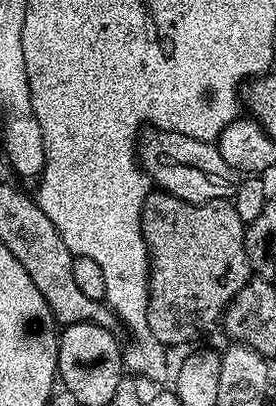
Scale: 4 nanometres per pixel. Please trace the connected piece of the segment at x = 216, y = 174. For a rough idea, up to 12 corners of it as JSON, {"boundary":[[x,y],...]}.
{"boundary":[[150,129],[136,148],[155,188],[233,200],[239,172],[214,143]]}

